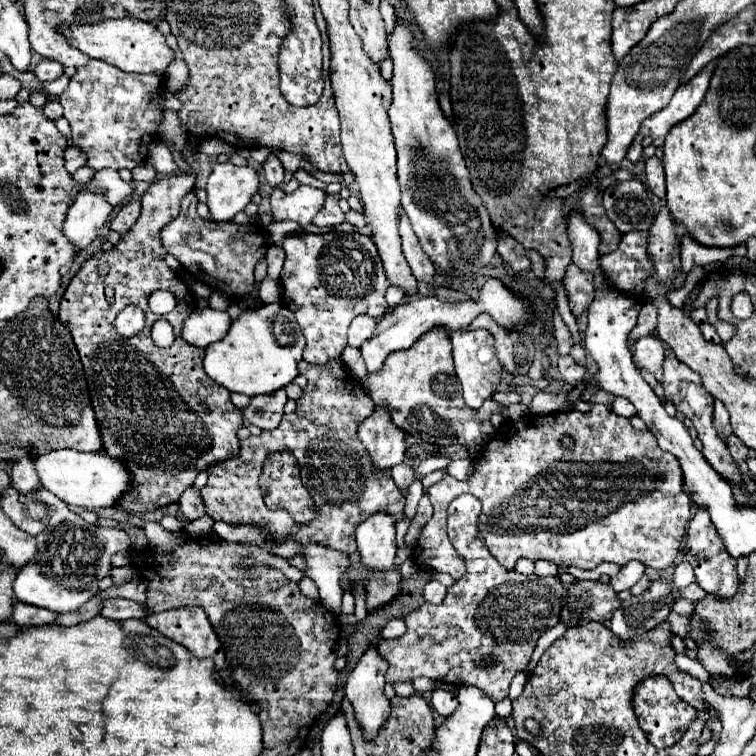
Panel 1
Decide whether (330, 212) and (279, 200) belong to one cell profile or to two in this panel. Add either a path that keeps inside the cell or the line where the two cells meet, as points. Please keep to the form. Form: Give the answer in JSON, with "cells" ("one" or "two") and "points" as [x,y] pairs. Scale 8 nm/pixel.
{"cells":"two","points":[[312,223],[314,216],[318,213],[318,210],[320,210],[320,208],[324,205],[326,194]]}

